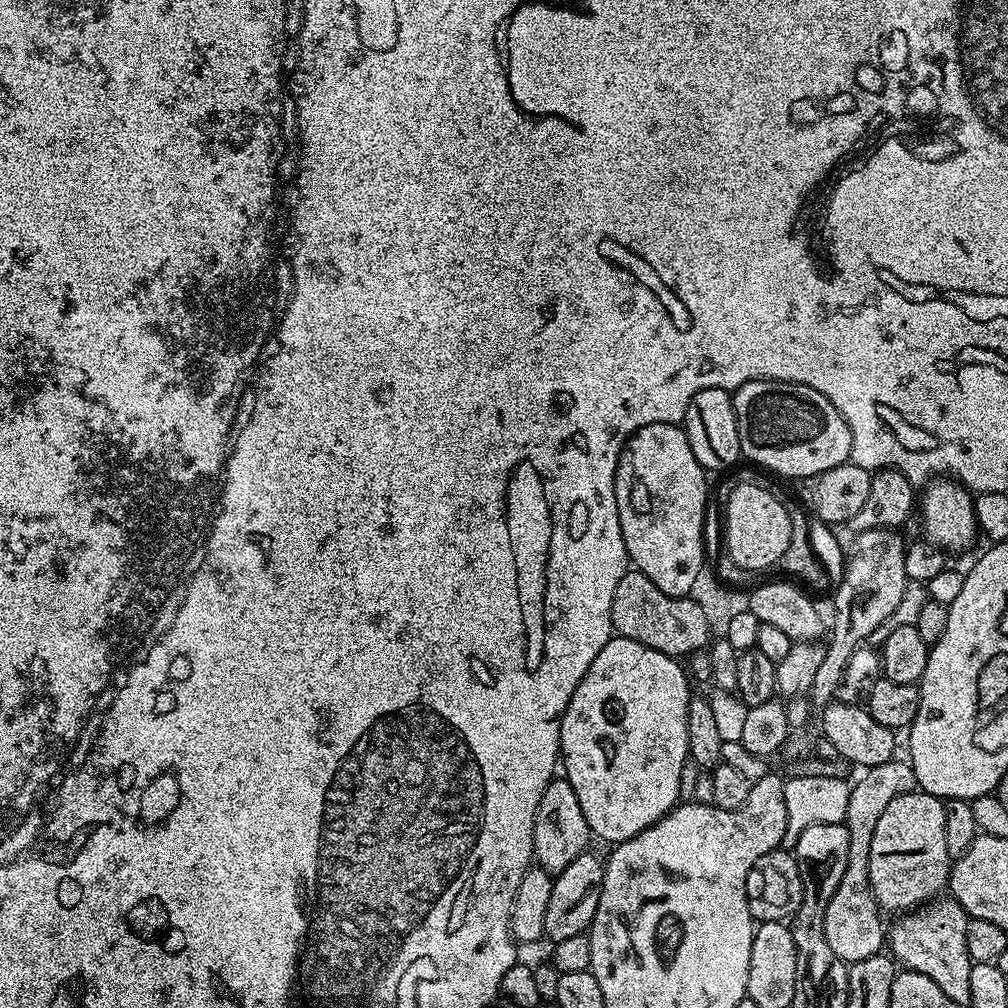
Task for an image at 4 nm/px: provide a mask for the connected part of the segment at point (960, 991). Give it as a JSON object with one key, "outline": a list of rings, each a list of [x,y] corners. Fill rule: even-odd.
{"outline":[[[937,898],[897,915],[886,932],[886,948],[901,969],[926,974],[930,982],[942,989],[946,998],[954,998],[962,1006],[970,1002],[970,970],[972,959],[966,950],[966,930],[970,917],[957,900]]]}

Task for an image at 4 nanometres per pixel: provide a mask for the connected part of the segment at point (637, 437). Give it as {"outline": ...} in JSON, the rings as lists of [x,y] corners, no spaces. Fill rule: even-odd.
{"outline":[[[651,424],[642,426],[628,437],[616,467],[616,501],[618,522],[626,542],[628,559],[635,571],[646,574],[662,594],[688,596],[698,570],[706,565],[704,558],[704,511],[708,508],[708,480],[706,470],[694,458],[690,442],[679,424]]]}

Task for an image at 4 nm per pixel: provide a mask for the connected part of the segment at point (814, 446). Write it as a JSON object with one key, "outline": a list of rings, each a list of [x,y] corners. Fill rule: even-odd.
{"outline":[[[748,380],[742,387],[732,392],[734,402],[734,414],[738,422],[738,438],[740,439],[740,450],[745,461],[753,460],[756,464],[761,464],[764,468],[769,468],[772,472],[777,472],[780,476],[809,476],[815,478],[821,472],[830,470],[834,466],[845,463],[852,454],[852,435],[848,429],[848,423],[842,418],[842,414],[830,403],[818,390],[814,390],[805,384],[795,384],[794,382],[782,382],[781,380]]]}

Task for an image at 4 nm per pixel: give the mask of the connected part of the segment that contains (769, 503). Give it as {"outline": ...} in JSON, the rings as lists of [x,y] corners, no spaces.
{"outline":[[[760,484],[738,485],[724,508],[724,544],[729,558],[748,572],[775,569],[790,546],[790,514],[786,514],[784,500]]]}

